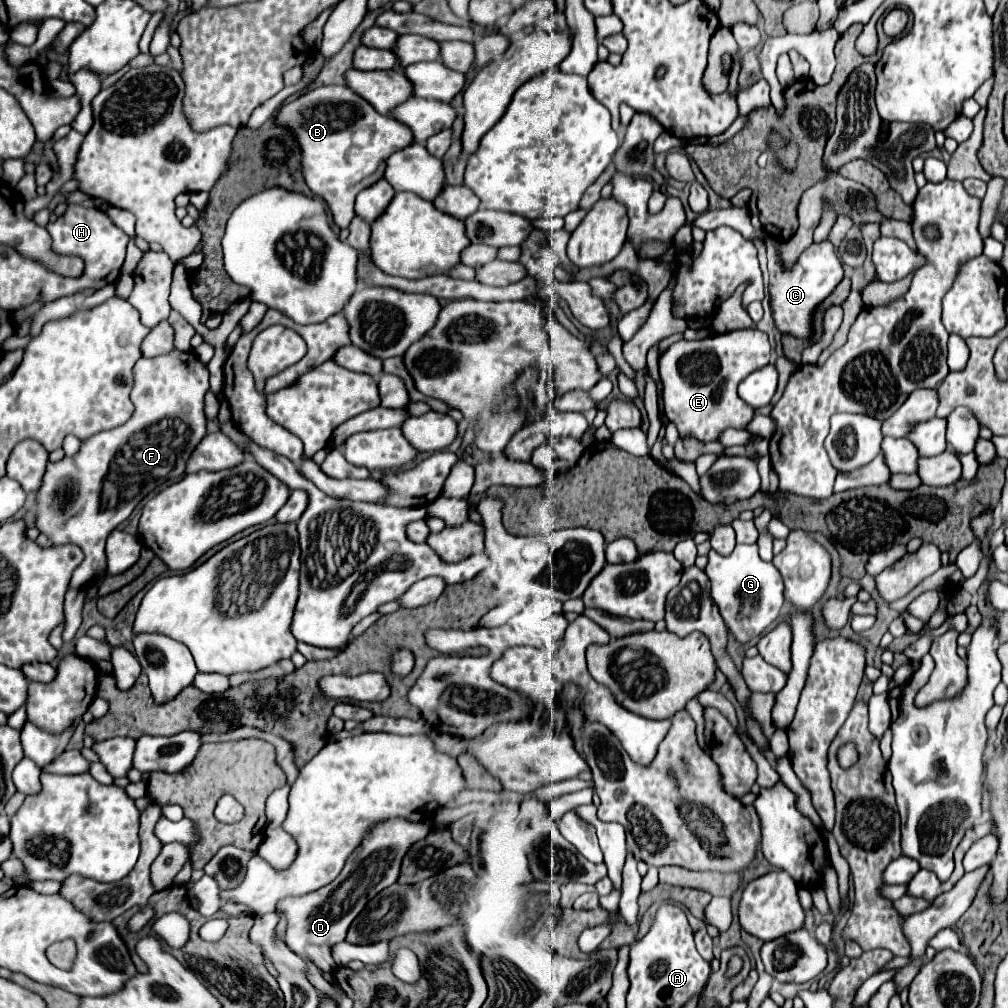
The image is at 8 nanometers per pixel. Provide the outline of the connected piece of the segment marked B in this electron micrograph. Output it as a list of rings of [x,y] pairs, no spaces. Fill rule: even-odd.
[[[317,86],[307,94],[285,104],[275,124],[287,128],[301,148],[303,178],[313,194],[327,202],[333,222],[339,228],[347,228],[351,216],[355,216],[355,196],[371,186],[377,178],[383,178],[387,156],[403,144],[411,144],[411,132],[397,120],[391,120],[351,92],[347,86]]]

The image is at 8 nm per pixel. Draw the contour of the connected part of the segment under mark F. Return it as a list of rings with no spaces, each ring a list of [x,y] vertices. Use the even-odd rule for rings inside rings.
[[[171,350],[169,354],[155,356],[155,358],[139,358],[133,366],[133,392],[131,402],[135,406],[133,416],[113,430],[105,430],[99,434],[89,436],[81,442],[77,454],[71,458],[63,458],[59,462],[49,462],[47,472],[43,476],[43,484],[37,490],[37,516],[35,526],[41,534],[45,534],[53,546],[61,544],[75,544],[83,550],[85,558],[75,568],[69,590],[85,588],[99,578],[101,572],[107,568],[105,558],[105,540],[107,536],[129,518],[133,508],[167,480],[179,480],[185,472],[185,464],[205,436],[205,412],[203,412],[203,398],[209,390],[209,370],[207,366],[197,360],[193,352],[179,352]]]

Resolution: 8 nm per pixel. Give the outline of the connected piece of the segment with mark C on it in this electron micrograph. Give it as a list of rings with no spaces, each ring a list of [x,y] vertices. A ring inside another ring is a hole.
[[[767,236],[765,240],[767,246],[767,258],[769,258],[769,292],[771,292],[771,310],[775,324],[781,332],[799,336],[799,338],[809,338],[811,336],[811,316],[817,304],[827,298],[835,286],[843,278],[843,264],[829,240],[815,242],[811,244],[803,256],[799,256],[795,268],[791,272],[779,272],[779,264],[775,264],[775,248],[779,246],[777,240],[771,240]]]

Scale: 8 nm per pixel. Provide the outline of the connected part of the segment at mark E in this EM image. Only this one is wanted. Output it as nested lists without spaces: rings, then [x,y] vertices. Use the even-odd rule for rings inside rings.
[[[755,328],[749,330],[735,330],[729,334],[713,334],[703,340],[679,340],[671,344],[661,356],[659,356],[659,372],[663,386],[663,398],[665,398],[665,416],[675,422],[679,434],[691,434],[701,442],[715,442],[717,436],[725,428],[745,428],[745,424],[753,418],[753,408],[747,406],[739,394],[737,386],[739,382],[751,374],[753,370],[759,370],[769,364],[769,340],[765,332],[759,332]]]

